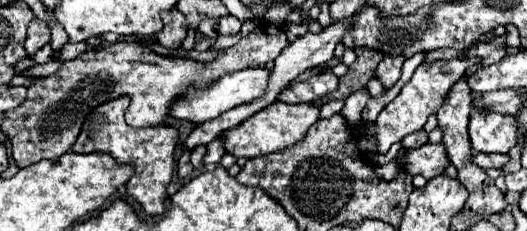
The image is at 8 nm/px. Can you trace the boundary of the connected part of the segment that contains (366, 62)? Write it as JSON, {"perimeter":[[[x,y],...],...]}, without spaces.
{"perimeter":[[[358,47],[356,49],[356,61],[348,67],[348,73],[340,77],[340,85],[338,89],[328,97],[328,99],[322,99],[320,103],[316,105],[322,105],[330,99],[346,99],[352,91],[356,89],[362,89],[366,87],[366,83],[374,77],[376,73],[376,65],[382,61],[384,53],[382,51],[376,51],[376,49],[368,49],[368,47]]]}

